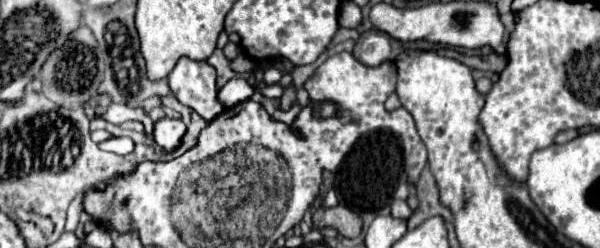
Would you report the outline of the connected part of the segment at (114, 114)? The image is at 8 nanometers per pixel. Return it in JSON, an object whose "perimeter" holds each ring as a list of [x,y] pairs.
{"perimeter":[[[112,103],[112,105],[104,111],[102,119],[110,121],[110,123],[116,123],[116,125],[120,125],[120,123],[124,123],[124,121],[140,121],[140,123],[144,123],[144,127],[146,127],[146,135],[152,137],[152,125],[154,125],[154,123],[152,123],[150,115],[148,115],[142,107]]]}

